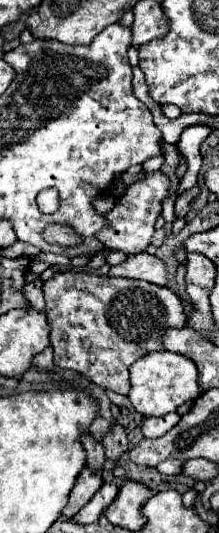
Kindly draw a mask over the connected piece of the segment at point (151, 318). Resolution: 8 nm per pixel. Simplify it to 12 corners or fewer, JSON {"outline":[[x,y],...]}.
{"outline":[[139,279],[45,281],[55,363],[127,395],[129,367],[187,325]]}

